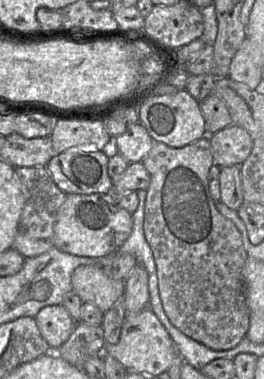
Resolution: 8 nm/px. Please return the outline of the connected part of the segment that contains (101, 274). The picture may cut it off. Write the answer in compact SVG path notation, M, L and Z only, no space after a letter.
M81 265L72 274L72 288L83 303L92 303L105 313L124 295L125 283L108 277L100 265Z

